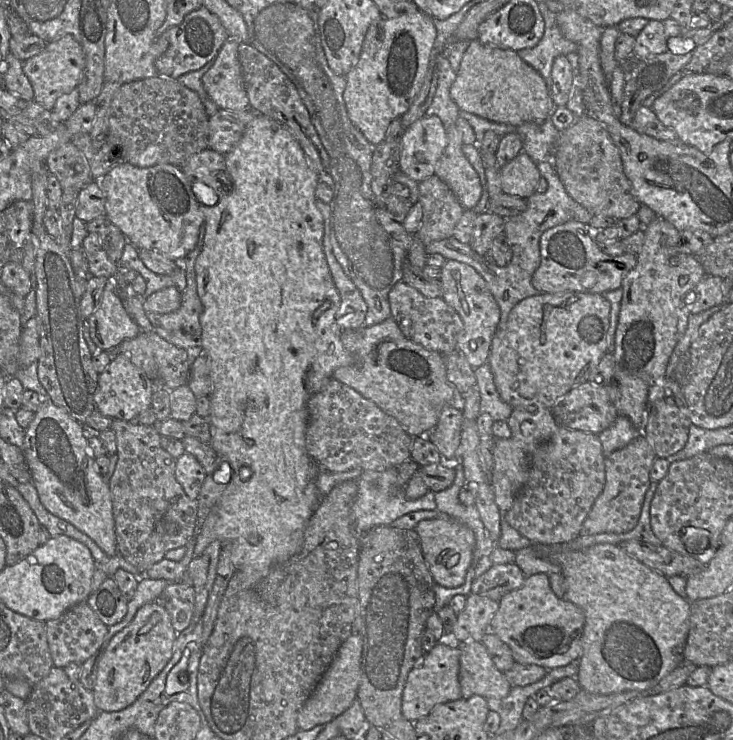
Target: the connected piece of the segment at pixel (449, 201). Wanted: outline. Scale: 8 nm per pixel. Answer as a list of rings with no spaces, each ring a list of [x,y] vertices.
[[[436,174],[419,183],[419,201],[422,204],[423,219],[415,240],[408,252],[407,260],[416,267],[423,269],[427,264],[428,254],[426,247],[434,242],[453,237],[457,223],[465,212],[451,188]]]

